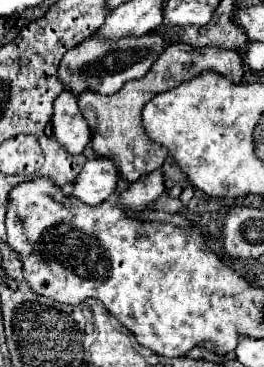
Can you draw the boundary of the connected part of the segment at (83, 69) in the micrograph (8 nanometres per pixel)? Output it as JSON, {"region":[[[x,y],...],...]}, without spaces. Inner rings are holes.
{"region":[[[149,31],[143,35],[125,35],[121,39],[109,37],[89,37],[81,45],[69,49],[59,67],[59,79],[67,85],[73,95],[81,95],[85,87],[97,91],[101,95],[117,93],[125,81],[141,79],[149,67],[157,61],[159,53],[165,51],[165,45],[171,41],[161,37],[157,31]]]}

